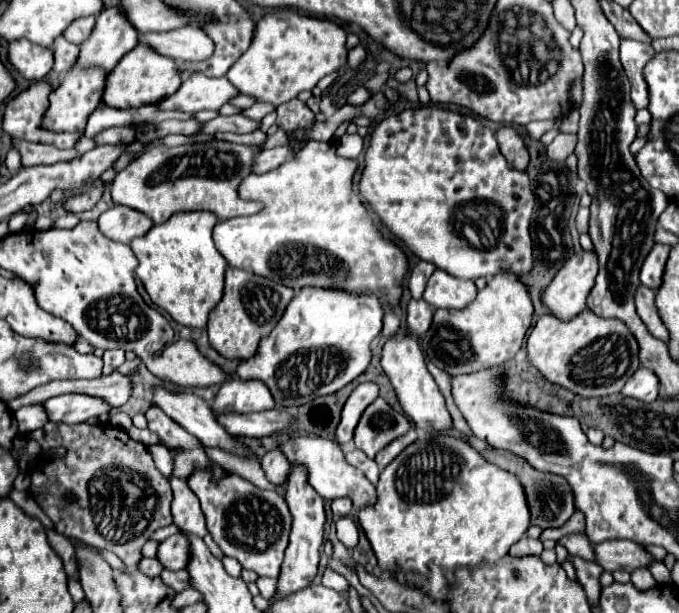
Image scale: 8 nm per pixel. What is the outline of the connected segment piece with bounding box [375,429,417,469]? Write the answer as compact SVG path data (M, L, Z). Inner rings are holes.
M409 429L405 435L401 435L399 439L391 441L391 443L389 443L383 451L379 451L379 455L375 457L379 469L385 469L385 467L387 467L407 445L411 445L415 439L417 439L417 431L415 431L415 429Z

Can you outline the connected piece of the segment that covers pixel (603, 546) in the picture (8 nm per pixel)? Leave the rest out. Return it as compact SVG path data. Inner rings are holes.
M603 541L595 545L597 563L607 571L619 571L625 569L633 573L635 569L649 569L649 565L655 561L655 557L639 543L635 541Z

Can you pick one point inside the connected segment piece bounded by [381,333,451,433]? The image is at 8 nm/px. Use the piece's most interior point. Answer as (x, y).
(402, 360)

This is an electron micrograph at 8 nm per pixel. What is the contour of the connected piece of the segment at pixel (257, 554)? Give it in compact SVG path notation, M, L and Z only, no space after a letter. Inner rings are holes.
M195 471L187 479L187 485L199 497L207 529L221 551L261 577L277 577L291 533L291 513L285 499L275 491L263 491L237 475L227 475L219 483L213 483L207 471Z

